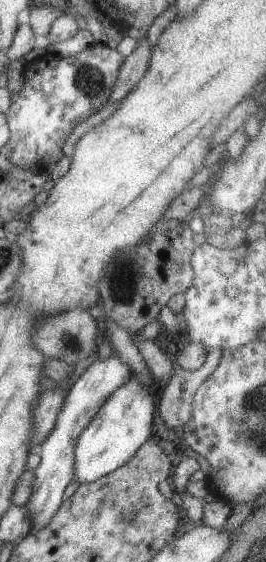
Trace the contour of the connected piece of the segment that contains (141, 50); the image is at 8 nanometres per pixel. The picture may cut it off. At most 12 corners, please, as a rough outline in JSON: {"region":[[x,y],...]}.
{"region":[[145,38],[120,64],[105,105],[121,100],[145,74],[152,49]]}

